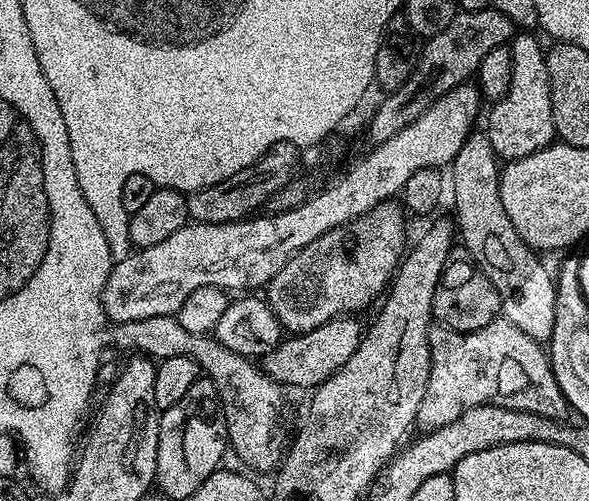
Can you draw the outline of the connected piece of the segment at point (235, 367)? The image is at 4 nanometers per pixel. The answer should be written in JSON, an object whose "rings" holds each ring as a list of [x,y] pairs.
{"rings":[[[107,315],[101,317],[101,339],[105,343],[116,345],[119,349],[135,349],[136,354],[146,355],[154,359],[156,362],[164,361],[166,357],[193,357],[196,365],[217,387],[219,392],[219,403],[223,406],[223,416],[227,426],[227,436],[229,445],[235,453],[240,449],[244,450],[238,456],[244,462],[251,465],[269,465],[273,461],[280,460],[279,457],[279,408],[283,405],[283,393],[280,382],[267,375],[262,368],[252,358],[242,357],[240,353],[229,351],[215,340],[214,336],[189,333],[182,327],[174,316],[154,316],[151,319],[133,320],[129,323],[121,324],[119,322],[111,322]]]}

